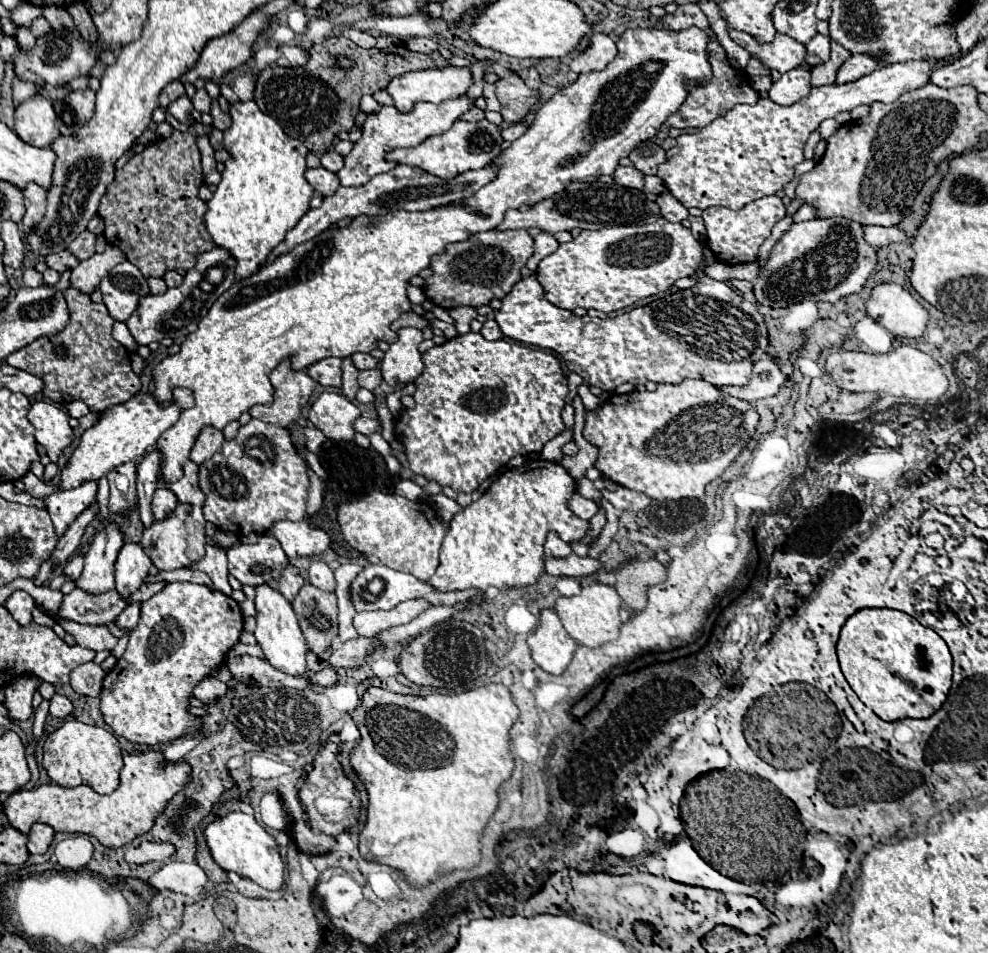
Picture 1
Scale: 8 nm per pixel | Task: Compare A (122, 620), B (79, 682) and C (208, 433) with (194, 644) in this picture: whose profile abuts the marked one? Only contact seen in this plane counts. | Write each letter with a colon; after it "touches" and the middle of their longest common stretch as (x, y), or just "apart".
A: touches (138, 618)
B: touches (102, 685)
C: apart

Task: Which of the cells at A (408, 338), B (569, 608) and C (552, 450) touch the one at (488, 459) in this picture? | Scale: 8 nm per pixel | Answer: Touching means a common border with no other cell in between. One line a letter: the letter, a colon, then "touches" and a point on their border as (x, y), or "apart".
A: touches (422, 370)
B: apart
C: touches (551, 439)

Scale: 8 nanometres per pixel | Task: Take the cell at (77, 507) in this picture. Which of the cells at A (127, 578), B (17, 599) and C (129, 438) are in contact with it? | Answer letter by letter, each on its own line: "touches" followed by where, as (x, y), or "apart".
A: apart
B: apart
C: touches (69, 488)

